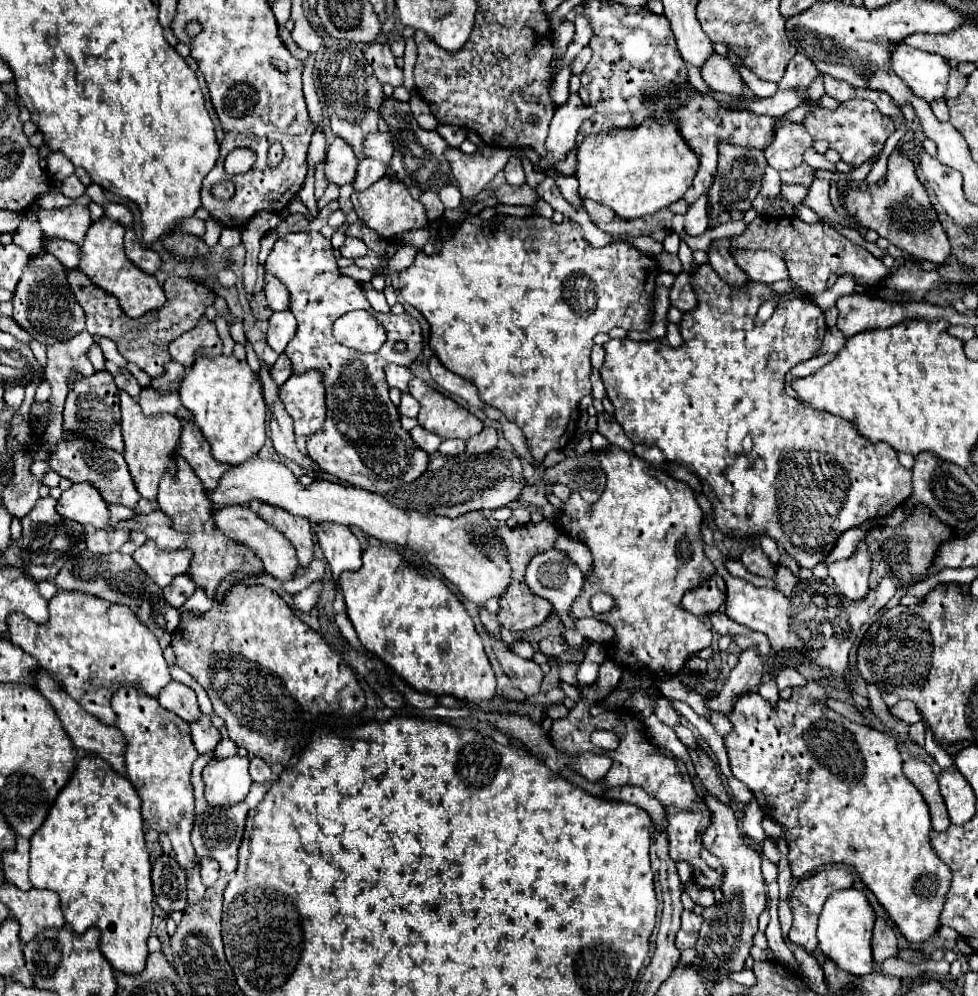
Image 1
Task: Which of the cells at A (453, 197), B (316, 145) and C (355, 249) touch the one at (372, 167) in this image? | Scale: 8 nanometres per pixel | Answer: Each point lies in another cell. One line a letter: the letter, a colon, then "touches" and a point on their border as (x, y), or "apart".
A: apart
B: apart
C: apart

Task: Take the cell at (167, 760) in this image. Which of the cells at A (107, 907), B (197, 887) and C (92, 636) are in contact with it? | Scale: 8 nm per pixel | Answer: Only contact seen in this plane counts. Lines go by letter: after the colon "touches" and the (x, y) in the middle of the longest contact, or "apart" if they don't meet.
A: touches (138, 796)
B: touches (192, 865)
C: touches (121, 688)

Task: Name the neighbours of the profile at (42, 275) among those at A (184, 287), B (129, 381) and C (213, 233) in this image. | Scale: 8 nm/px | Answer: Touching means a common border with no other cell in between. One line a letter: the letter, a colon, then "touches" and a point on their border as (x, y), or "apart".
A: touches (76, 299)
B: apart
C: apart

